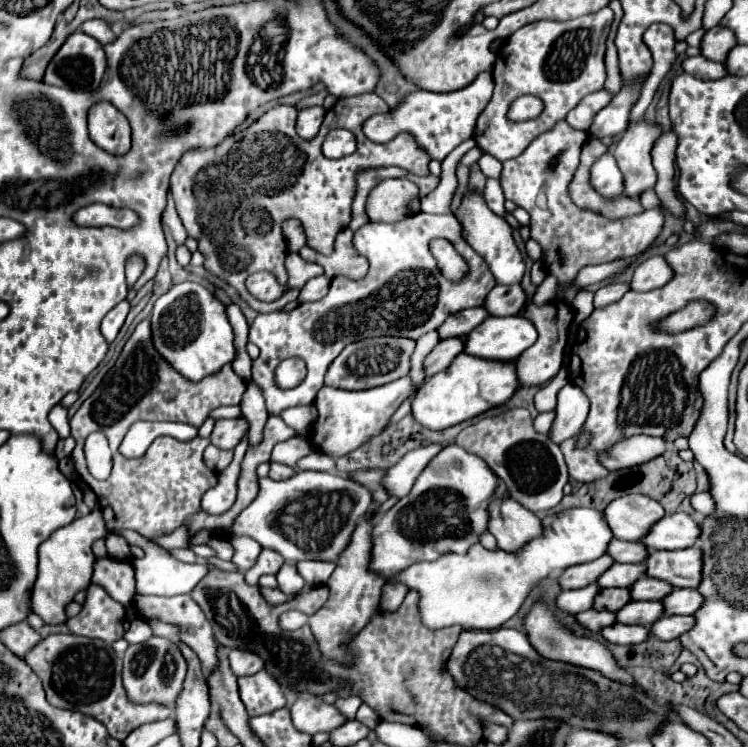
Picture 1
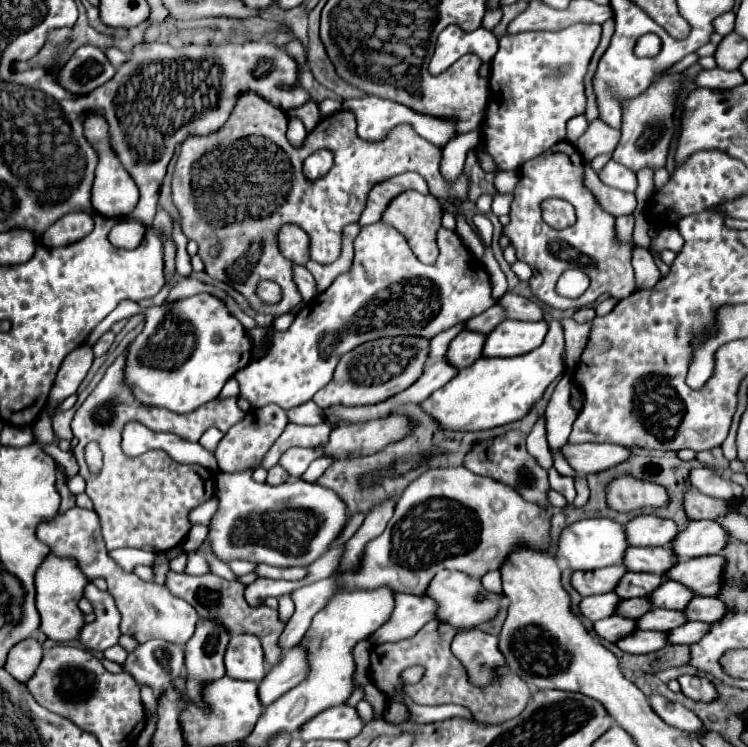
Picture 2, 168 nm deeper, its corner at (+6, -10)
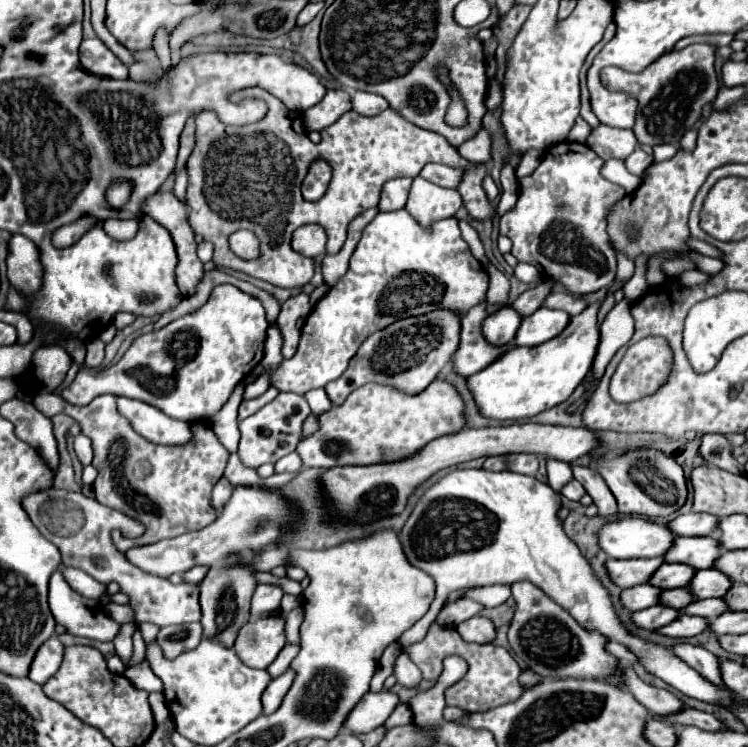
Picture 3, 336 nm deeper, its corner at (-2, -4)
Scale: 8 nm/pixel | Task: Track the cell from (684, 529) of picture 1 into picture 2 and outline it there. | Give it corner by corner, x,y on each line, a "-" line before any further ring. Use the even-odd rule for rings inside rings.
690,521
672,541
678,559
716,555
726,545
726,533
716,521

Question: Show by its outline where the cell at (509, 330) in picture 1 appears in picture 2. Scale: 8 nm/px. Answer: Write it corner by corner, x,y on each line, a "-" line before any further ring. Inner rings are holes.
506,321
486,335
482,357
518,357
542,345
548,331
546,321

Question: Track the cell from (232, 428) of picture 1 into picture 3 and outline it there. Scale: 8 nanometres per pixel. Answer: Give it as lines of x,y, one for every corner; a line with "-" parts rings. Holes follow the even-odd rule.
280,393
274,401
270,401
268,405
264,405
258,413
254,413
252,417
240,421
240,449
238,455
242,459
242,463
246,467
260,467
264,463
276,463
278,459
282,459
284,455
296,451
296,445
302,439
302,425
306,421
306,417
310,415
310,407
308,401
302,395
296,393

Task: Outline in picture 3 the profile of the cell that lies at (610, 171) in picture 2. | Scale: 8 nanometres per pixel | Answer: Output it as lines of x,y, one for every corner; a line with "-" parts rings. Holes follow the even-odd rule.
638,147
638,149
636,149
624,163
626,163
626,169
628,169
630,173
634,173
634,175
642,175
644,169
646,169
652,161
654,161
654,157
648,155
648,153
644,153
644,151

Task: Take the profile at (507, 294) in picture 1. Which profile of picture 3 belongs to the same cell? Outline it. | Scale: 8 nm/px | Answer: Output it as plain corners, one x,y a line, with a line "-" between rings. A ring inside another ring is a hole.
560,291
560,293
552,293
552,295
546,299
544,307
550,307
550,309
566,309
566,313
578,315
578,313
582,313
582,311
588,307
588,303
586,303
582,297
574,295
574,293

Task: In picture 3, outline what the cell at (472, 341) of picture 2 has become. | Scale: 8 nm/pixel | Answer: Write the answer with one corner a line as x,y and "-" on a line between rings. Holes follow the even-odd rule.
506,305
486,317
482,325
484,337
494,345
510,345
516,337
520,321
522,321
522,315
512,305

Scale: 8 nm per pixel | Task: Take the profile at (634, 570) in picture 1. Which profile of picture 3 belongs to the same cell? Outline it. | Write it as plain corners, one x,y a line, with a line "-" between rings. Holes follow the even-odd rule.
664,563
658,567
658,571
652,575
650,585
660,589
676,589
676,587
688,587
690,579
694,577
696,569
684,563

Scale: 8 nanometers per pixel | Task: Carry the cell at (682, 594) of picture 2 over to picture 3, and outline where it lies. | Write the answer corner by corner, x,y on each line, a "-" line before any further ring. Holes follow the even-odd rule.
702,569
702,571
696,571
696,575
688,587
698,599
724,597
724,593
732,587
732,581
726,573
722,573
718,569

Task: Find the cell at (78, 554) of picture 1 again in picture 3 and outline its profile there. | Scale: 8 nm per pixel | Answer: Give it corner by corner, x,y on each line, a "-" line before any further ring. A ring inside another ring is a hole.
60,571
52,573
50,577
48,603
56,623
64,625
68,633
76,637
114,641
114,637
118,635
120,625
104,613
100,601
88,601
72,591

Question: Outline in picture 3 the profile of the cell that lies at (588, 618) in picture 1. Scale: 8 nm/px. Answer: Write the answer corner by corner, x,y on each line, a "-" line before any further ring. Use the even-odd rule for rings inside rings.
654,605
650,609
642,609
632,615
632,621
644,629
660,629
662,625
668,625
670,621
676,619
678,619
678,611
666,605

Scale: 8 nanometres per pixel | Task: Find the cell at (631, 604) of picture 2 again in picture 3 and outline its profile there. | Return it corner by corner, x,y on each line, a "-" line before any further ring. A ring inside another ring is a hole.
688,587
668,589
668,591
662,591
662,595
660,595
660,603
668,605
668,607
674,607
674,609
682,609
682,607
694,603
694,601
696,601
696,597
690,593

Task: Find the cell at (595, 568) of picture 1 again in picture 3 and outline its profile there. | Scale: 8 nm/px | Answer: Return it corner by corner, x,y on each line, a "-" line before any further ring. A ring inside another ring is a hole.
662,557
654,559
630,559
630,561
618,561
618,559
608,559
606,567
610,573
610,579
620,587
634,587
648,583
654,571
664,563

